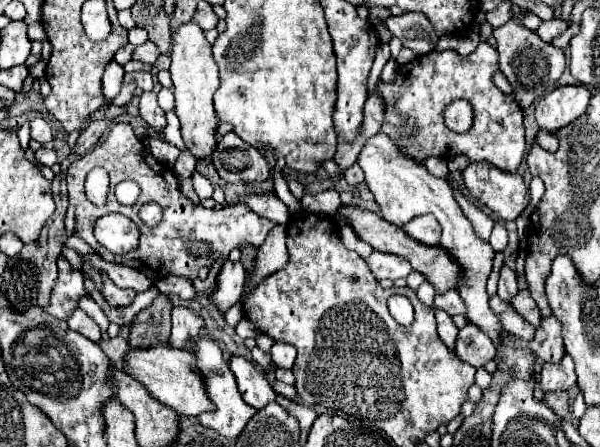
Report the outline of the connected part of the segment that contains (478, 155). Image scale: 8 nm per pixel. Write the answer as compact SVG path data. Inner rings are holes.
M480 43L478 49L466 57L456 51L428 53L402 65L392 83L378 81L378 91L386 103L386 115L382 131L394 141L394 145L416 163L424 163L428 157L466 155L470 161L486 161L500 171L516 173L526 157L524 143L524 115L512 97L504 95L492 81L498 71L498 53L488 43ZM458 97L466 97L474 109L474 125L468 133L458 135L444 125L444 107Z

